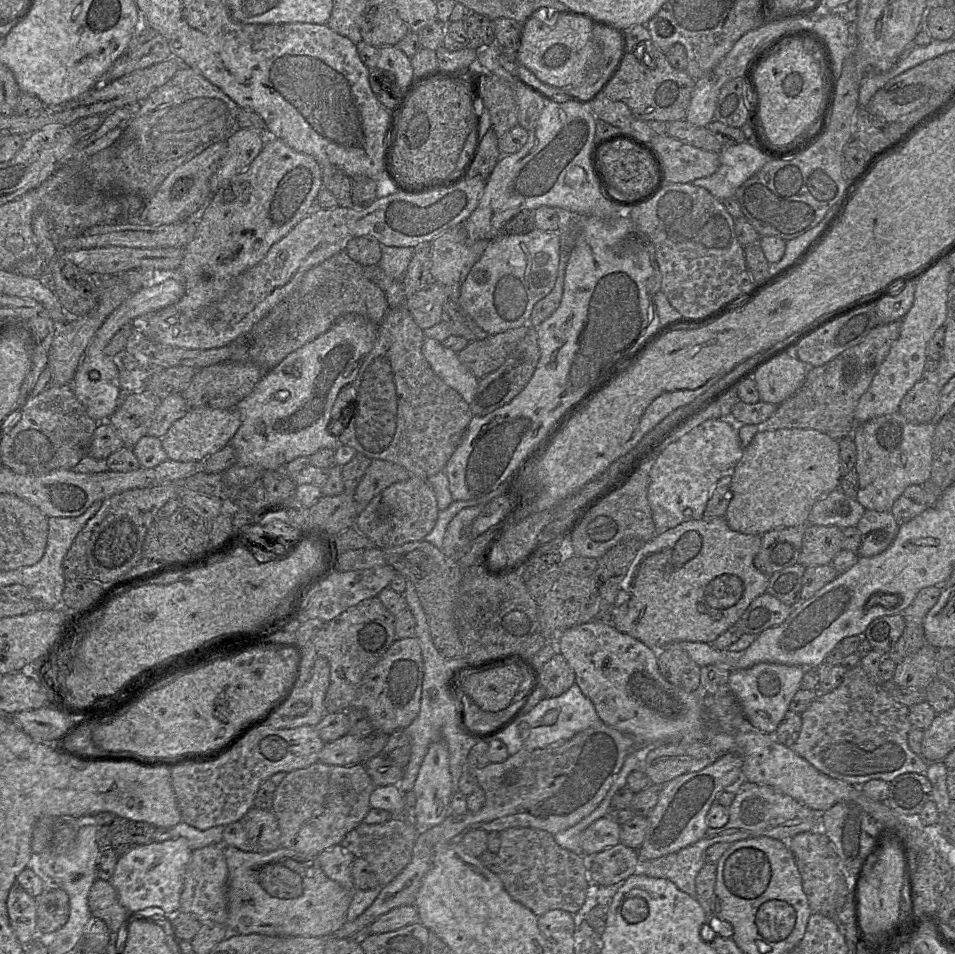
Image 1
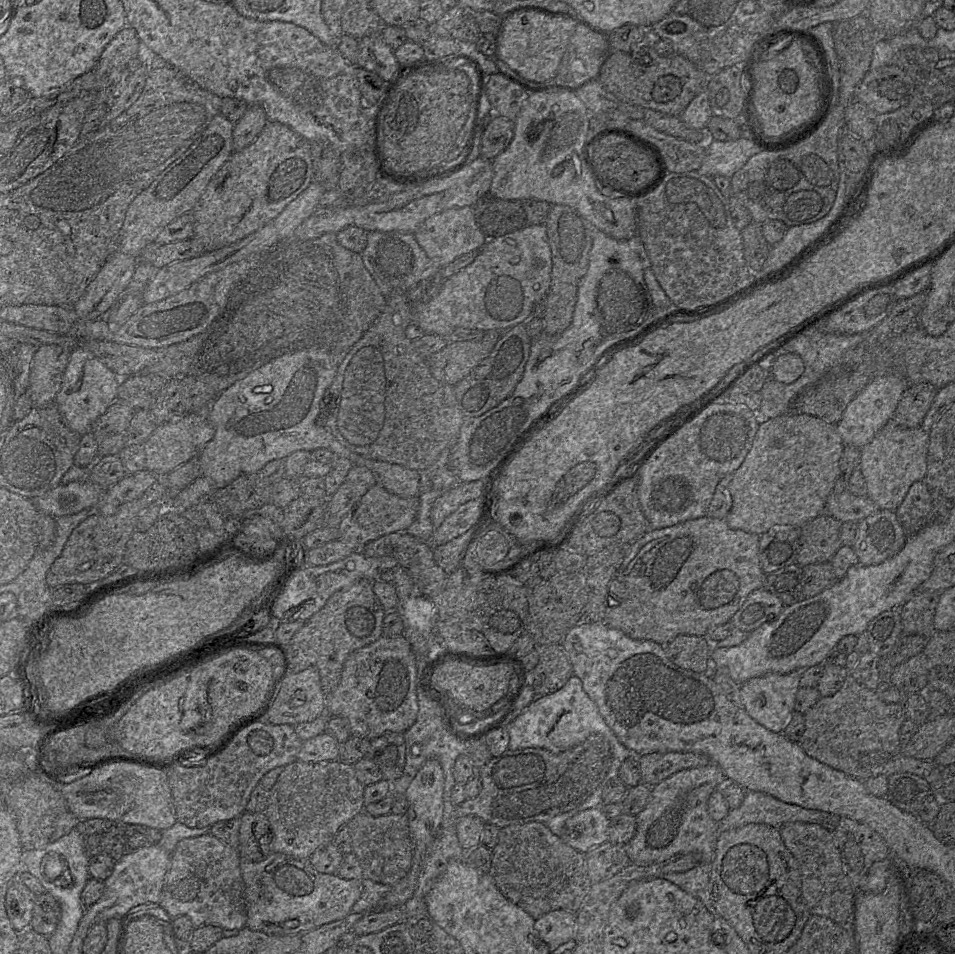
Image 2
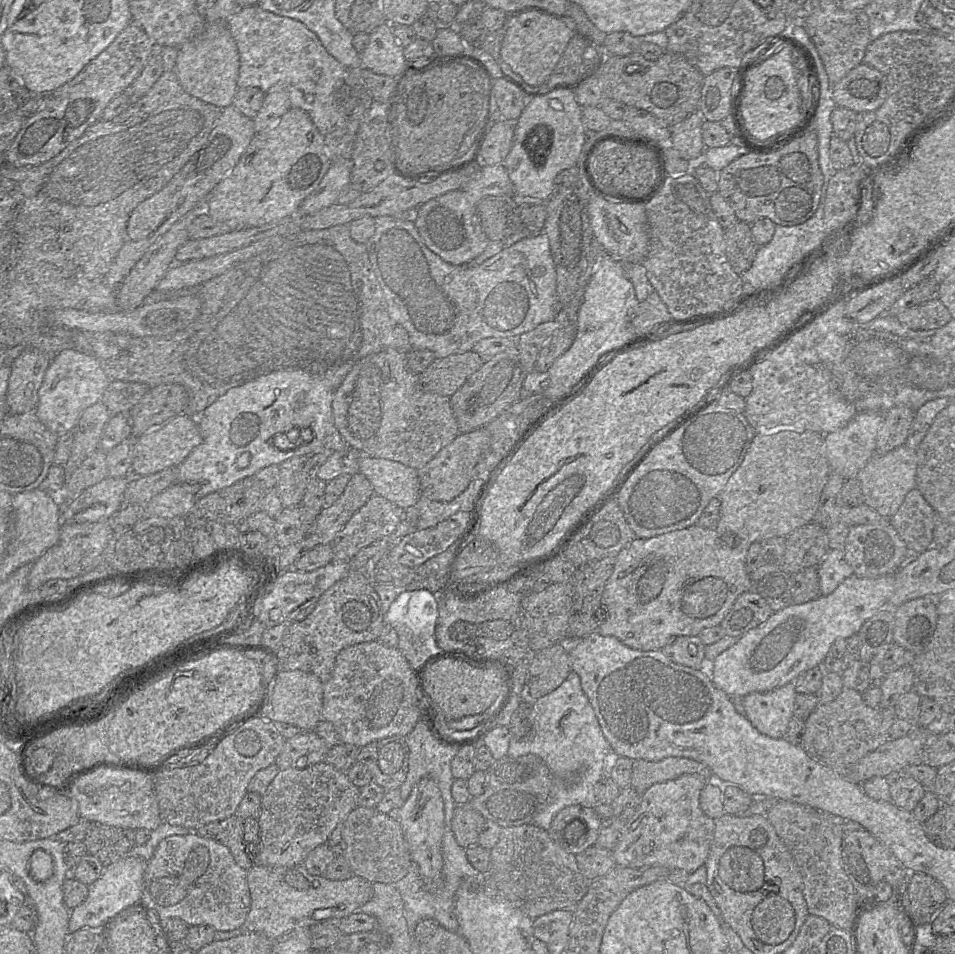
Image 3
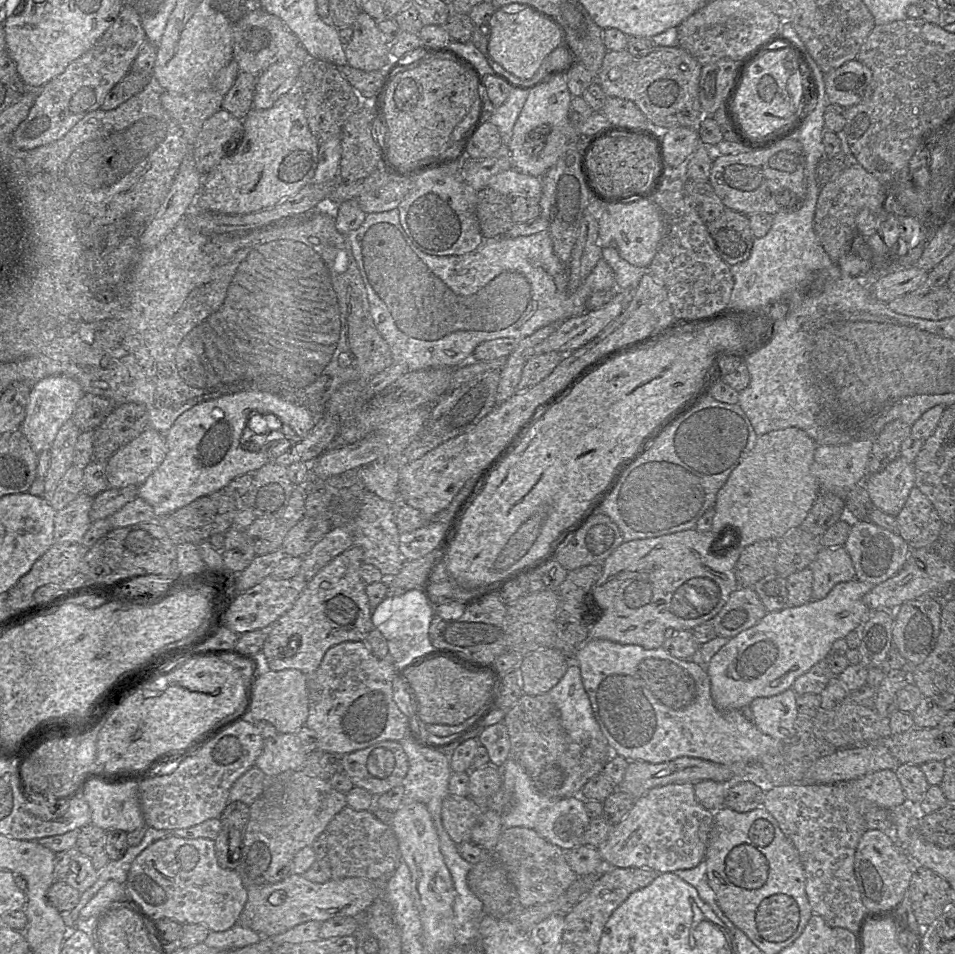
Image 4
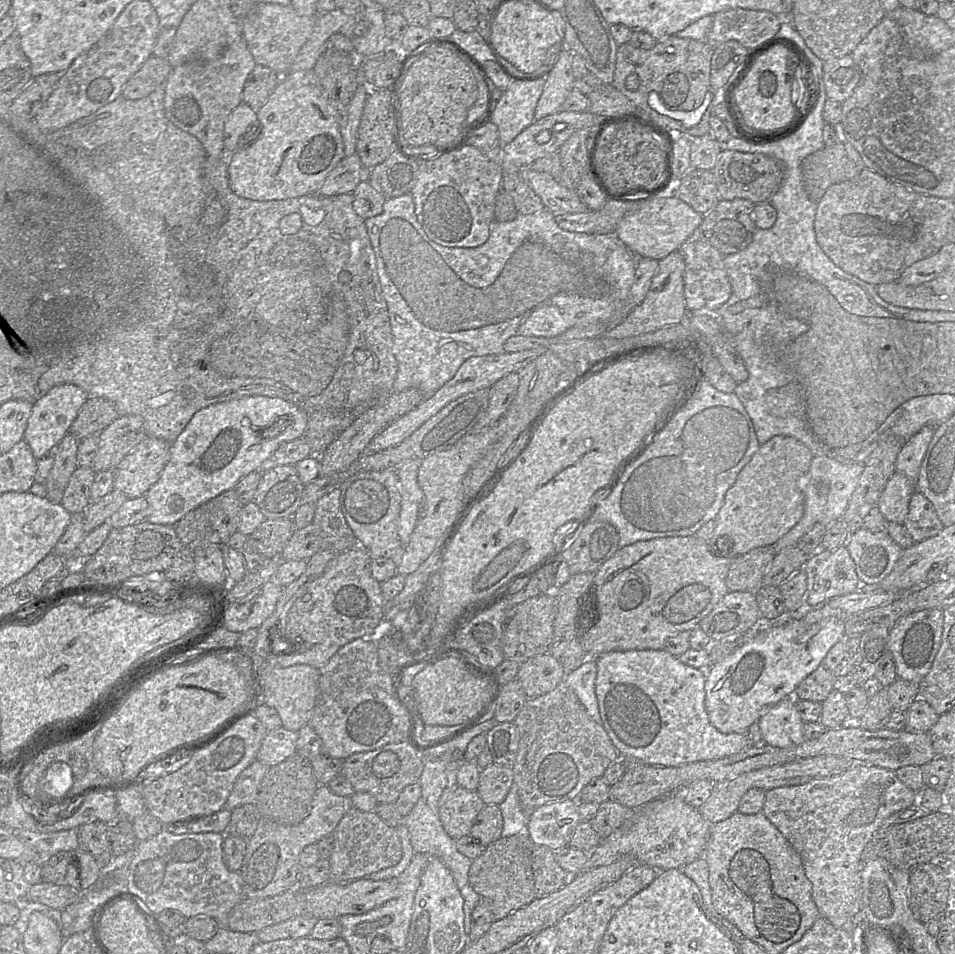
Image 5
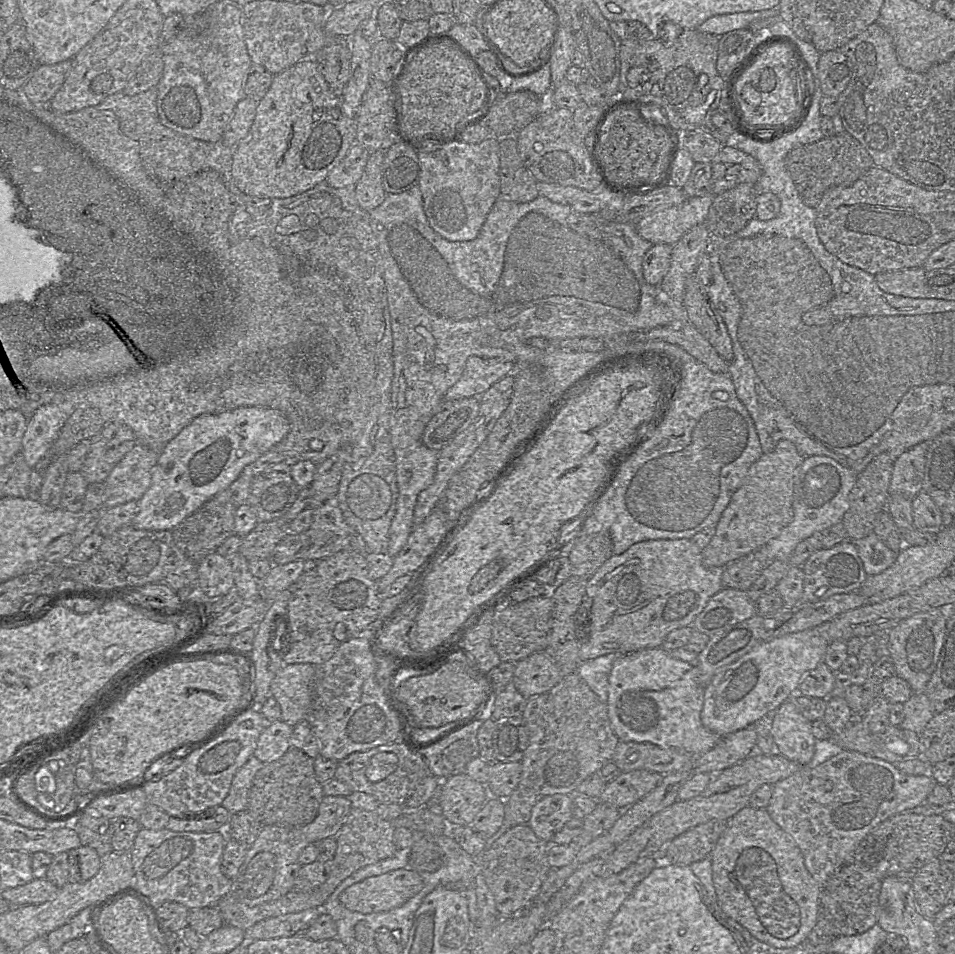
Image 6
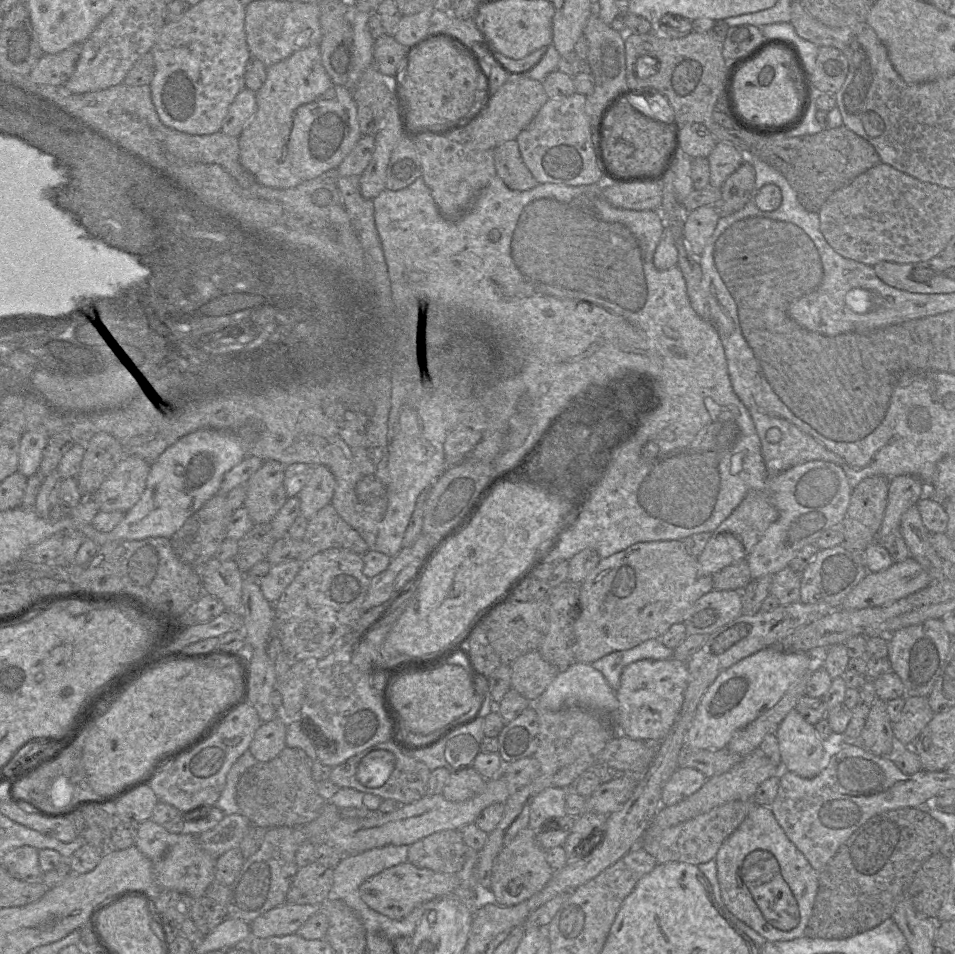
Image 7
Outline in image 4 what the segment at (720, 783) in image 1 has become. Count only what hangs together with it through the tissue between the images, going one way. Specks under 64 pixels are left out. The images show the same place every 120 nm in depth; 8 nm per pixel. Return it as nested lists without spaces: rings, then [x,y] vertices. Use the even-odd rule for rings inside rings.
[[[693,783],[668,784],[652,788],[636,799],[630,812],[612,826],[607,840],[597,849],[607,868],[646,868],[658,874],[675,873],[694,868],[704,860],[713,823],[714,812],[697,802]]]

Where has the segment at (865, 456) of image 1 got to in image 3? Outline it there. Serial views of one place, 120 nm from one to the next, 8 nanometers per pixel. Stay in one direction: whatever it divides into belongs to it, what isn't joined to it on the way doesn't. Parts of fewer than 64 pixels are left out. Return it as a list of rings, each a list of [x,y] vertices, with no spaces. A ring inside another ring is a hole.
[[[906,445],[884,455],[874,454],[856,476],[860,482],[863,503],[885,519],[890,519],[901,506],[906,494],[916,487],[917,454]]]

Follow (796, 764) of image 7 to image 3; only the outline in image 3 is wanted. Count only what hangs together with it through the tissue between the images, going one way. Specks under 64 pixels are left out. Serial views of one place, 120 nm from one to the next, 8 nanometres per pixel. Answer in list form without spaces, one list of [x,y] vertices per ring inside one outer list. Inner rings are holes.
[[[794,683],[766,692],[751,692],[743,696],[745,716],[760,733],[774,739],[785,738],[796,695]]]

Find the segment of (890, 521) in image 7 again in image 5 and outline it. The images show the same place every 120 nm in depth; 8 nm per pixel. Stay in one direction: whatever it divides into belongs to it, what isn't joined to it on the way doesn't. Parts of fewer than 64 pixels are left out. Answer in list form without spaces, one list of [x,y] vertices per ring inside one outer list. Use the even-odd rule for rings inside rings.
[[[924,426],[911,438],[904,441],[897,455],[896,472],[905,475],[915,485],[934,429],[932,426]]]

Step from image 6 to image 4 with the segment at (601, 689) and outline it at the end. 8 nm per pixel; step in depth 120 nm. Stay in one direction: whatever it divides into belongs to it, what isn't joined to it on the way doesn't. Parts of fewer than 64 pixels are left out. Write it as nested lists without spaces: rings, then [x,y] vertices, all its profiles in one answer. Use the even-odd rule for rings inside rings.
[[[571,663],[563,679],[547,693],[554,702],[566,734],[576,742],[607,742],[597,723],[577,663]]]

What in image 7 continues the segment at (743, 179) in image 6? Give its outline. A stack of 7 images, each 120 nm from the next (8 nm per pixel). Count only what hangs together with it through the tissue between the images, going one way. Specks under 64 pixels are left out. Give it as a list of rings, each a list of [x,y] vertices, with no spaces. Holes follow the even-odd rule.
[[[717,141],[707,159],[709,185],[721,187],[727,177],[746,161],[746,155],[731,143]]]

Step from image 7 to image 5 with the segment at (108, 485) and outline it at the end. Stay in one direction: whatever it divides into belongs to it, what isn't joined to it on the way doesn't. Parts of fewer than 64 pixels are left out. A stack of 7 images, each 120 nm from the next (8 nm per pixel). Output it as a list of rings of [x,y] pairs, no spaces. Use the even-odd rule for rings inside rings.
[[[145,438],[113,469],[114,489],[128,498],[144,496],[167,464],[169,446],[162,439]]]

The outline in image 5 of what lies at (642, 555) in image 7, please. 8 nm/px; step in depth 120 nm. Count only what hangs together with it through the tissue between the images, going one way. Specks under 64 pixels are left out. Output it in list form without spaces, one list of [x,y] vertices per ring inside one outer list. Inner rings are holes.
[[[696,535],[688,536],[668,536],[654,538],[650,540],[637,541],[633,544],[619,548],[608,560],[606,560],[594,574],[594,588],[596,590],[596,606],[598,606],[598,620],[593,626],[581,631],[581,642],[588,657],[598,657],[610,651],[628,651],[644,649],[664,649],[667,640],[682,631],[691,631],[699,626],[700,621],[705,618],[715,607],[715,605],[729,591],[726,585],[726,577],[734,559],[731,552],[728,557],[718,557],[711,552],[708,542],[700,539]]]

